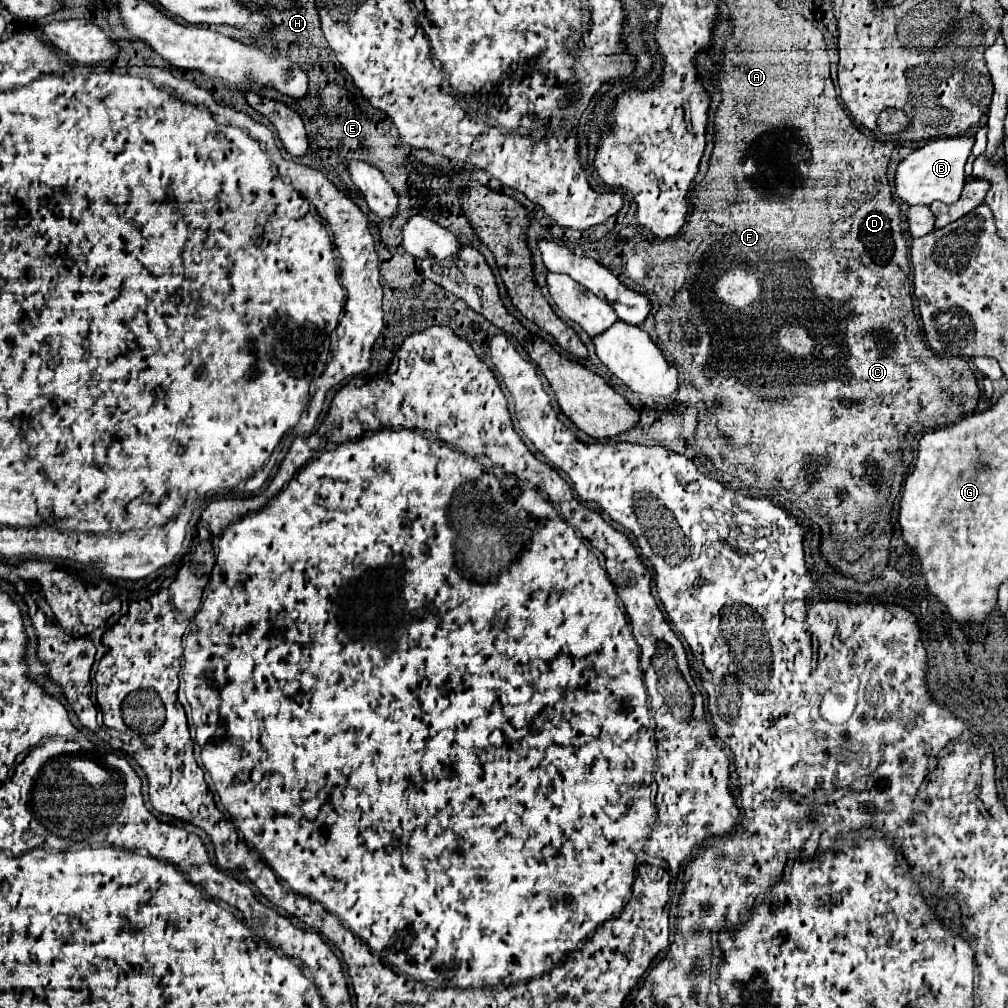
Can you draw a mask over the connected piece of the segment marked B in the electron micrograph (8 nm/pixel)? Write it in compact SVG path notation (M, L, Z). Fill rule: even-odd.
M942 137L926 143L924 147L910 153L896 167L896 197L906 201L908 205L930 205L932 201L956 203L960 191L964 187L964 165L972 151L974 137Z

